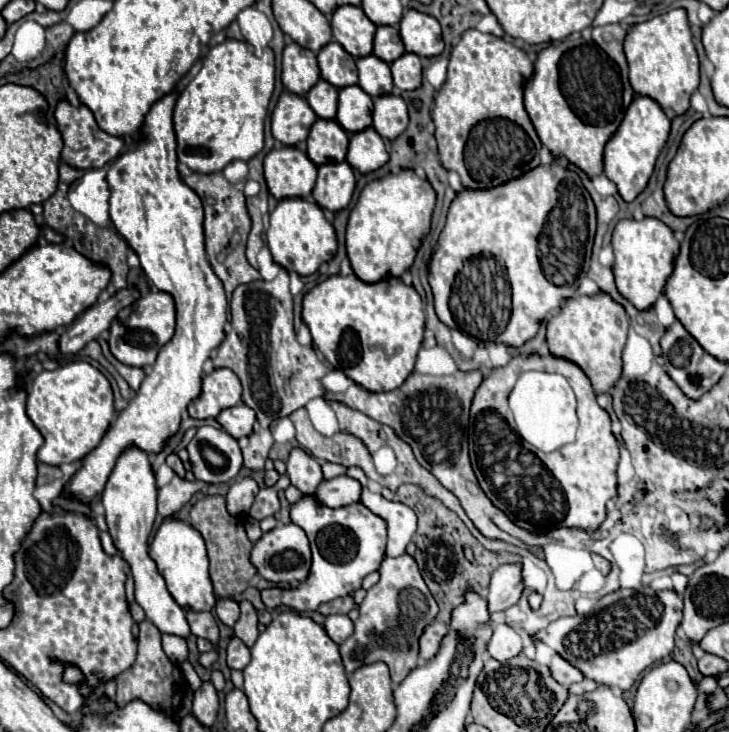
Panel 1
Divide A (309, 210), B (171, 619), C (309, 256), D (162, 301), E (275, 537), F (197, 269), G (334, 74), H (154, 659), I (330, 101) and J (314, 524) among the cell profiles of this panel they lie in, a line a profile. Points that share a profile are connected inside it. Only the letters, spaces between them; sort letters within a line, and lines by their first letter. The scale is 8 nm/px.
A C
B
D
E
F
G
H
I
J

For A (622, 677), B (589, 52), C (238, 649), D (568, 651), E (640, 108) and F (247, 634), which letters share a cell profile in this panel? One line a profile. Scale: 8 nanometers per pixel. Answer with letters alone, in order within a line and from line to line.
A D
B
C
E
F

